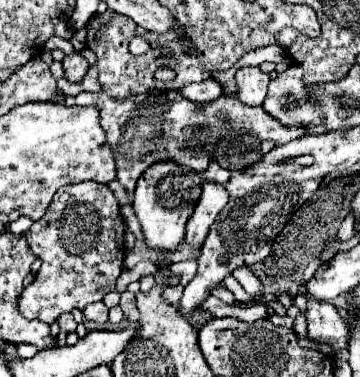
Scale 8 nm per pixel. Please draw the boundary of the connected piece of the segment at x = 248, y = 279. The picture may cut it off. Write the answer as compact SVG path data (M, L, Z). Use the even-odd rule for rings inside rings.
M246 266L237 268L232 275L242 285L244 290L251 295L257 293L263 286L261 281Z

